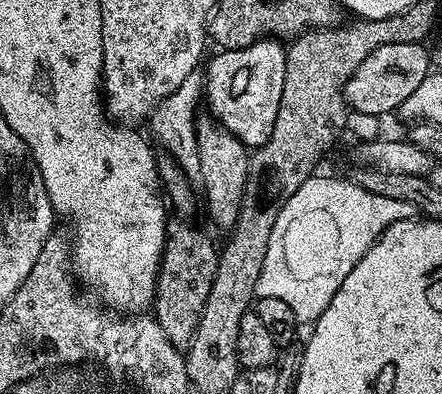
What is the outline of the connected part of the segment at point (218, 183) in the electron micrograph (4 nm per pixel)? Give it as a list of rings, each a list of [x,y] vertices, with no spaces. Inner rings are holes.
[[[203,112],[195,119],[197,132],[197,160],[199,169],[197,177],[203,181],[201,194],[207,197],[207,214],[217,229],[230,232],[241,208],[241,200],[245,196],[247,173],[251,163],[249,148],[237,136],[233,136],[210,113]]]

